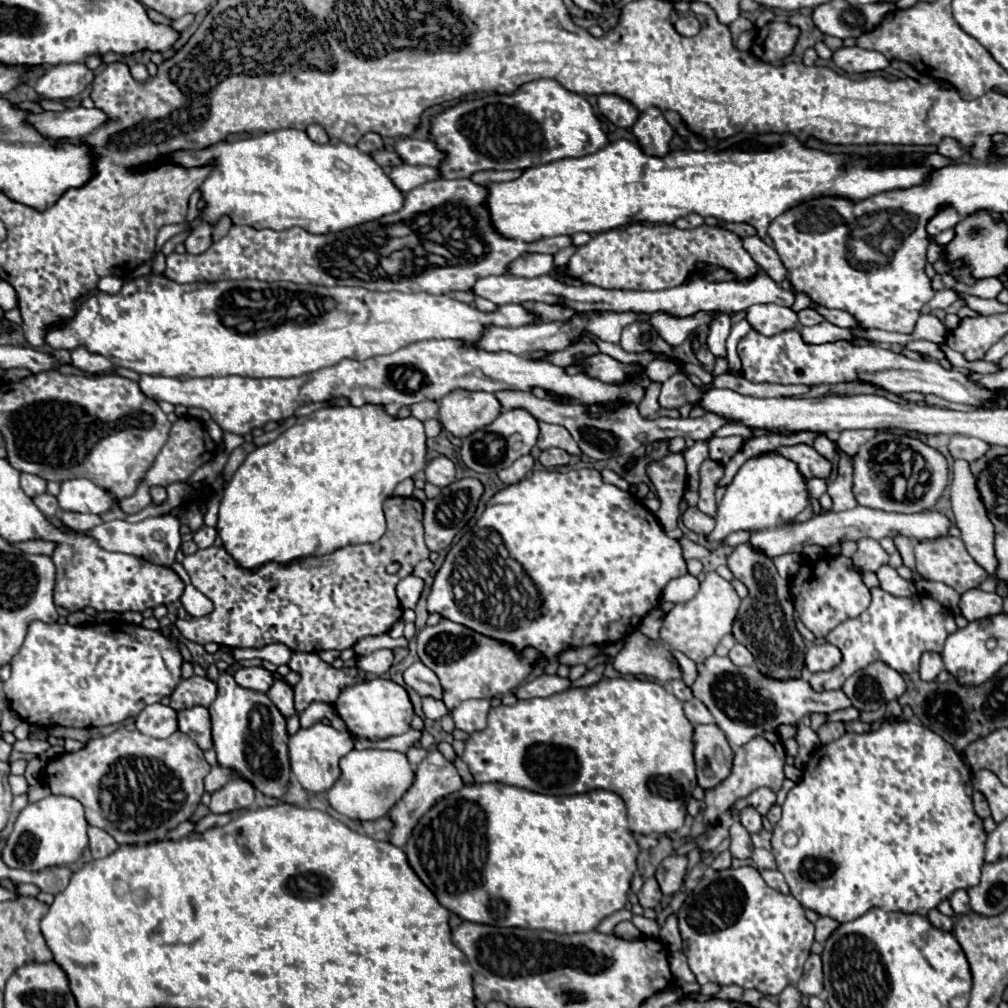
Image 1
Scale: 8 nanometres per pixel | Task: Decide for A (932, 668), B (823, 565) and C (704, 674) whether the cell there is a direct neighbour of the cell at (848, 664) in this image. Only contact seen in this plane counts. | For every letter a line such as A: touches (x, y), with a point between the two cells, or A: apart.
A: touches (921, 657)
B: touches (852, 617)
C: touches (819, 690)

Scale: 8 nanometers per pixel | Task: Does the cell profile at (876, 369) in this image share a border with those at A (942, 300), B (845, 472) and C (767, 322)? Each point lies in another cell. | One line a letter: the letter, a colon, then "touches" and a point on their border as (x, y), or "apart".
A: apart
B: apart
C: touches (772, 334)

